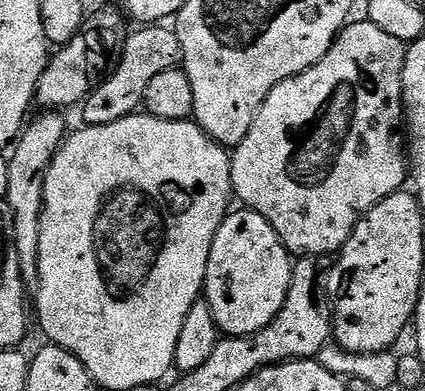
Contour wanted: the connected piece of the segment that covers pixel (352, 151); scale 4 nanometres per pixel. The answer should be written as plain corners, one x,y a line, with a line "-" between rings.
351,22
342,28
338,38
330,47
330,51
317,65
309,67
304,73
293,75
283,83
278,83
272,93
264,101
259,109
256,121
252,121
252,129
248,129
248,137
239,147
233,148
230,156
230,172
232,173
232,185
234,195
243,208
248,211
260,213
272,229
280,237
280,241
294,257
319,257
318,255
330,255
341,252
342,247
350,239
350,235
356,229
356,225
364,216
372,210
377,203
384,201
390,195
403,190
408,183
408,151
404,146
404,108
402,95
402,74
404,73
407,44
401,43
396,37
384,33
374,23

